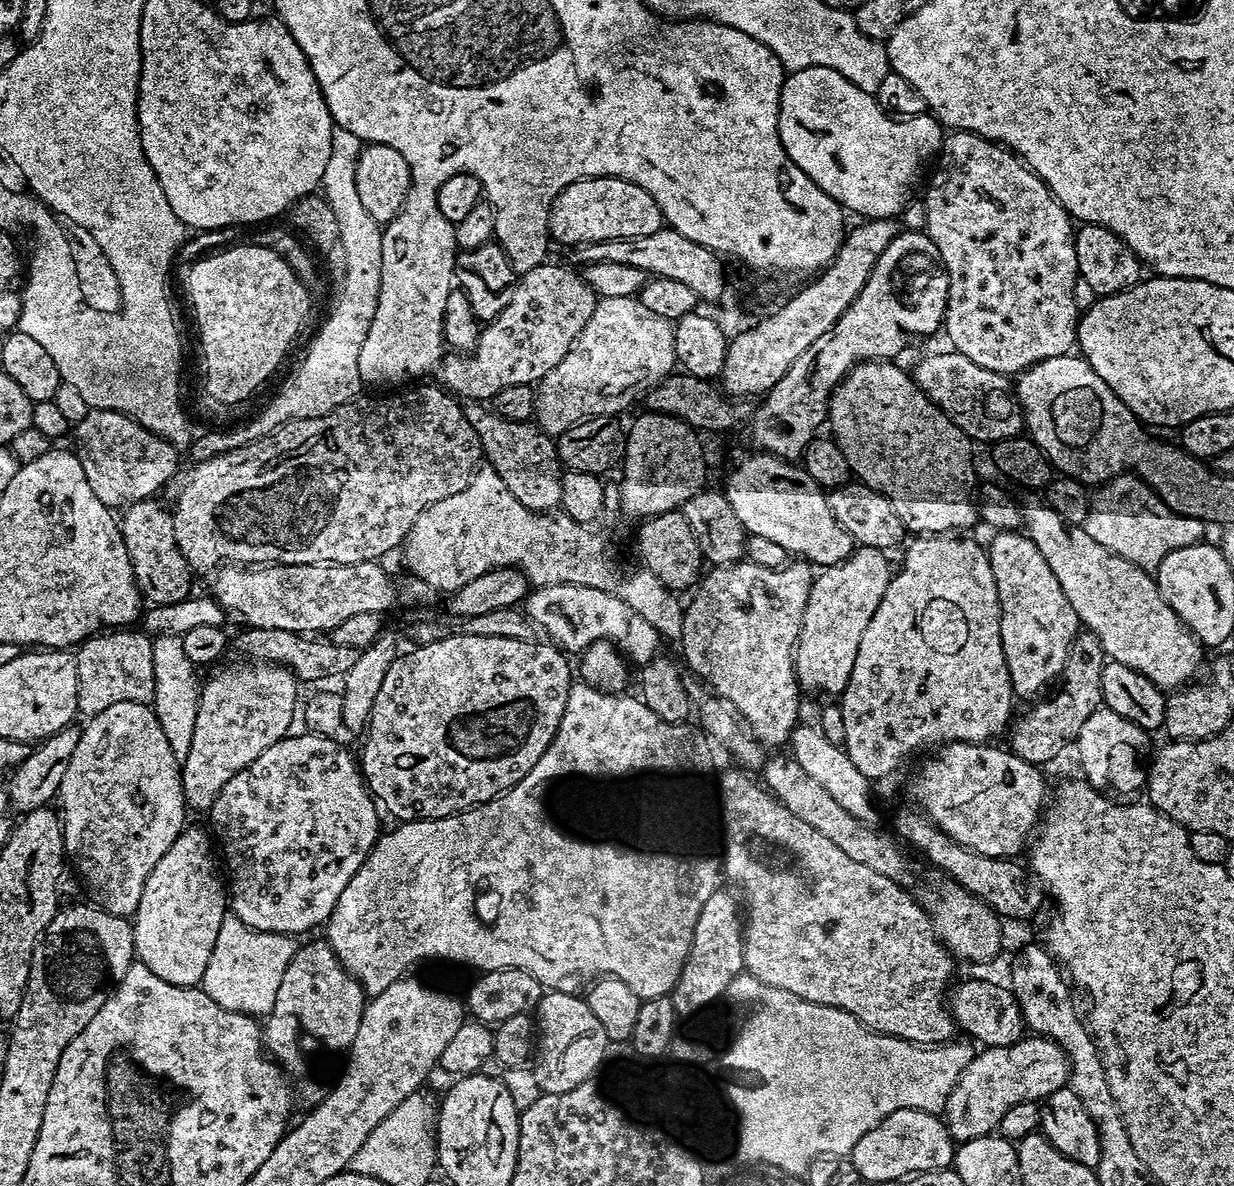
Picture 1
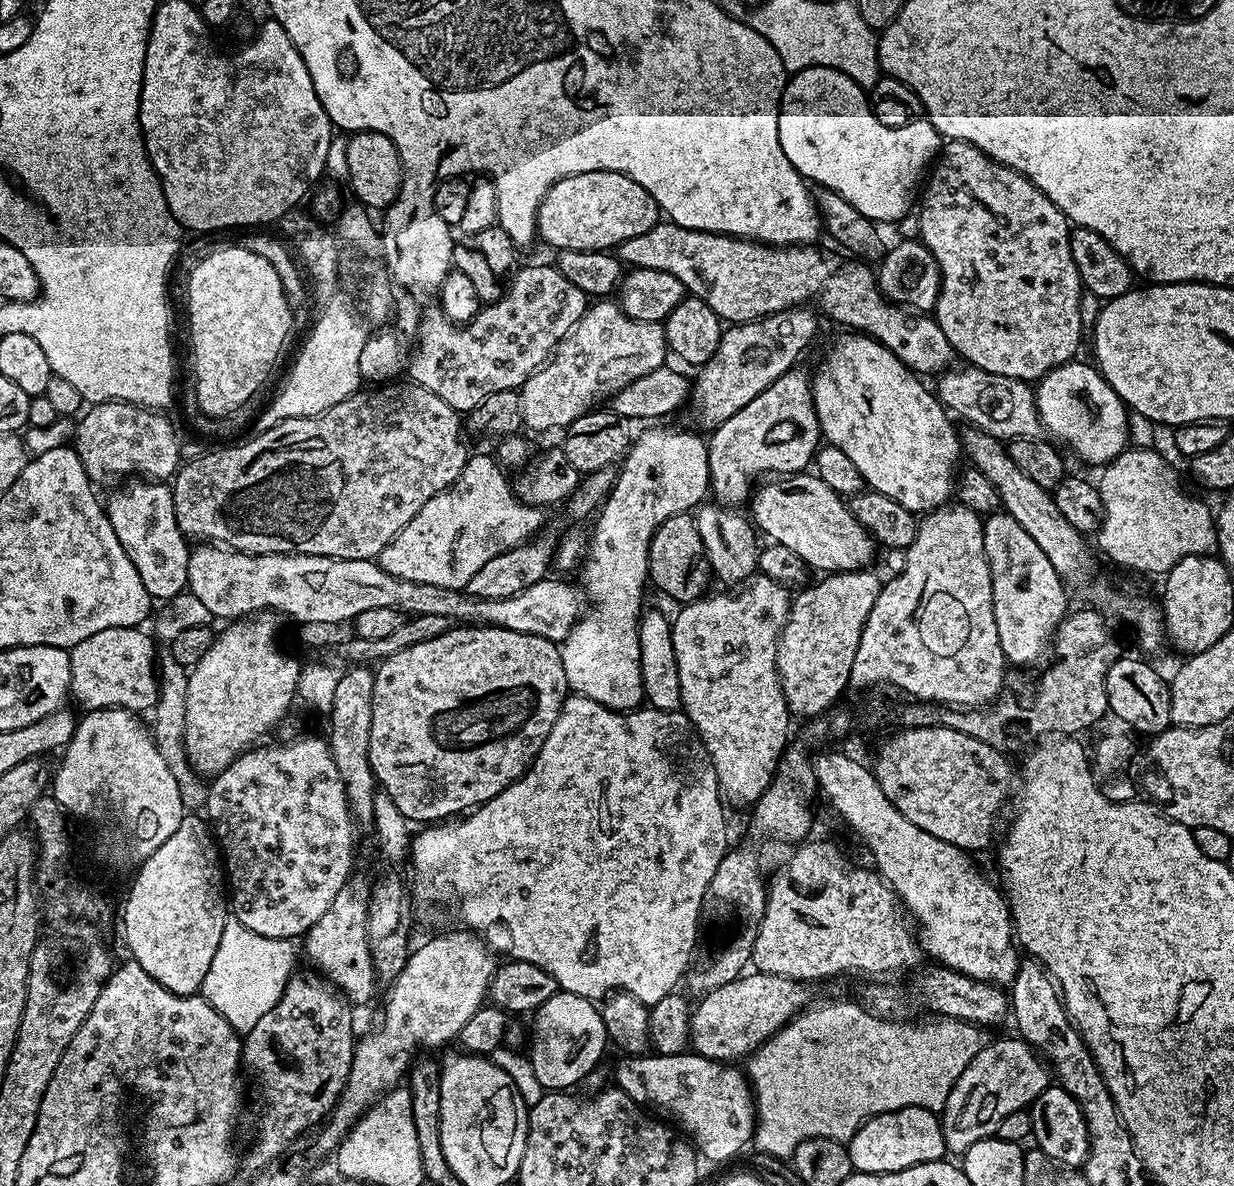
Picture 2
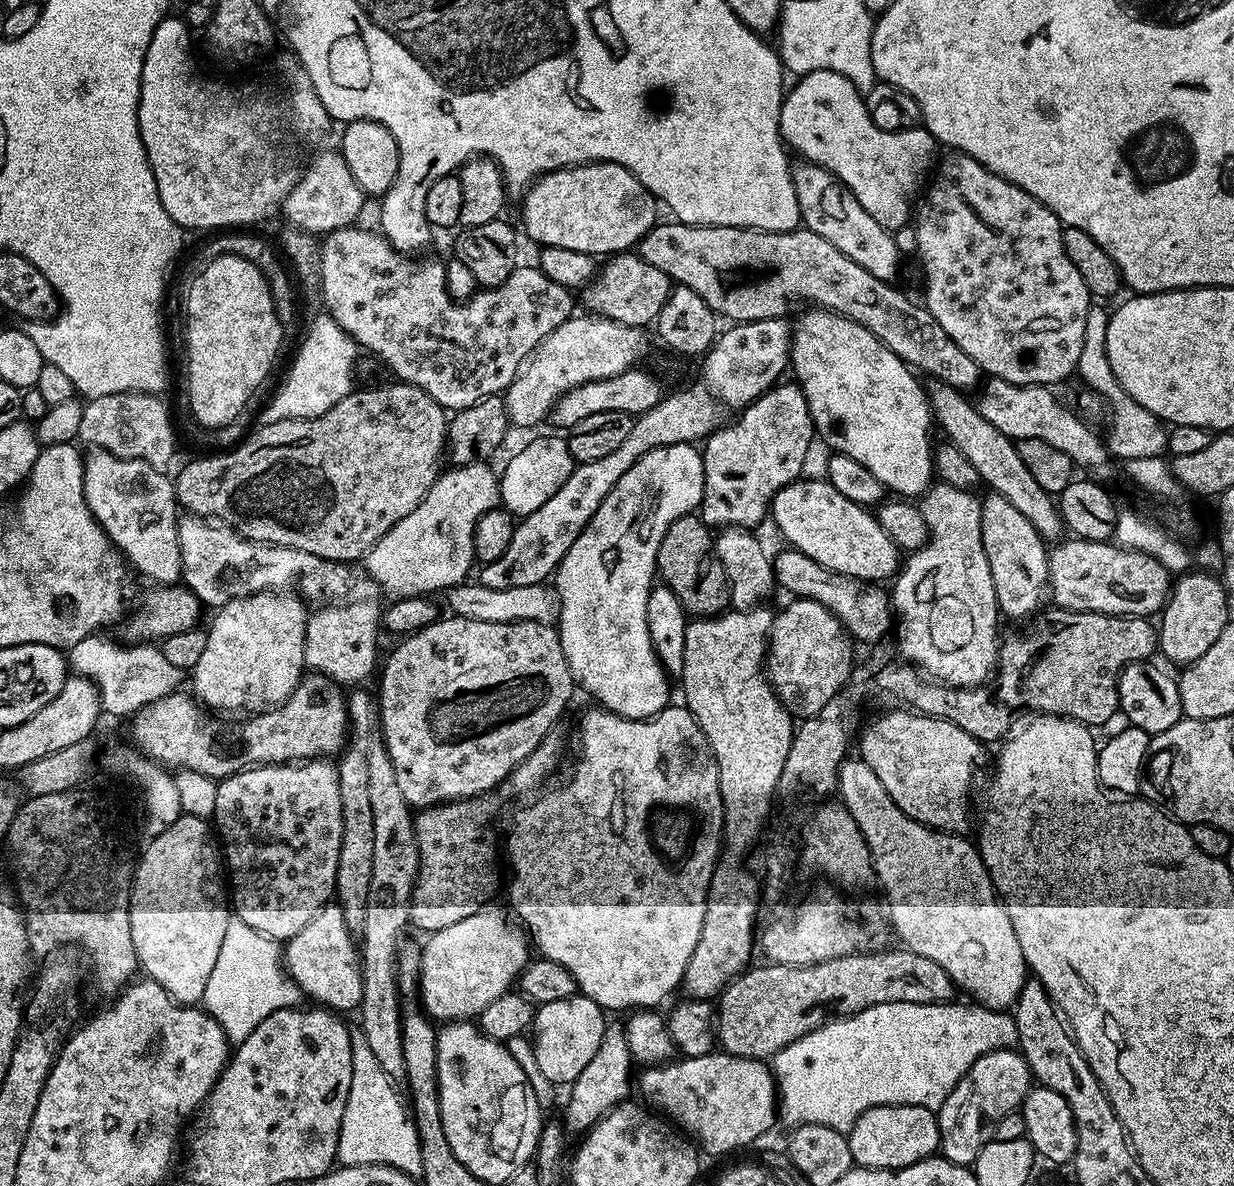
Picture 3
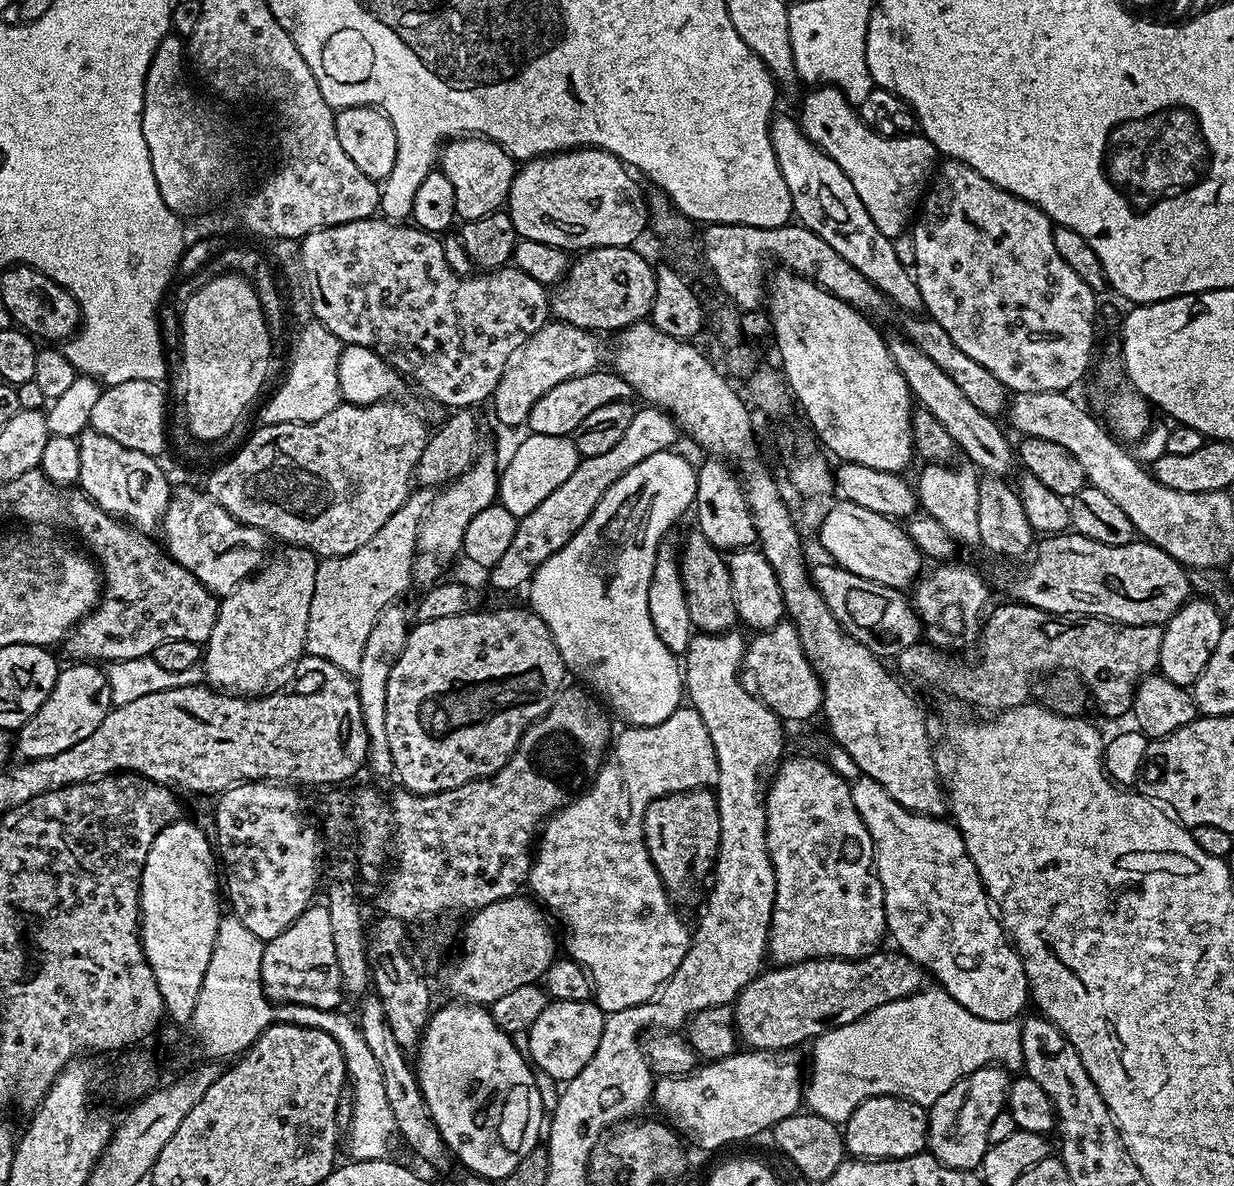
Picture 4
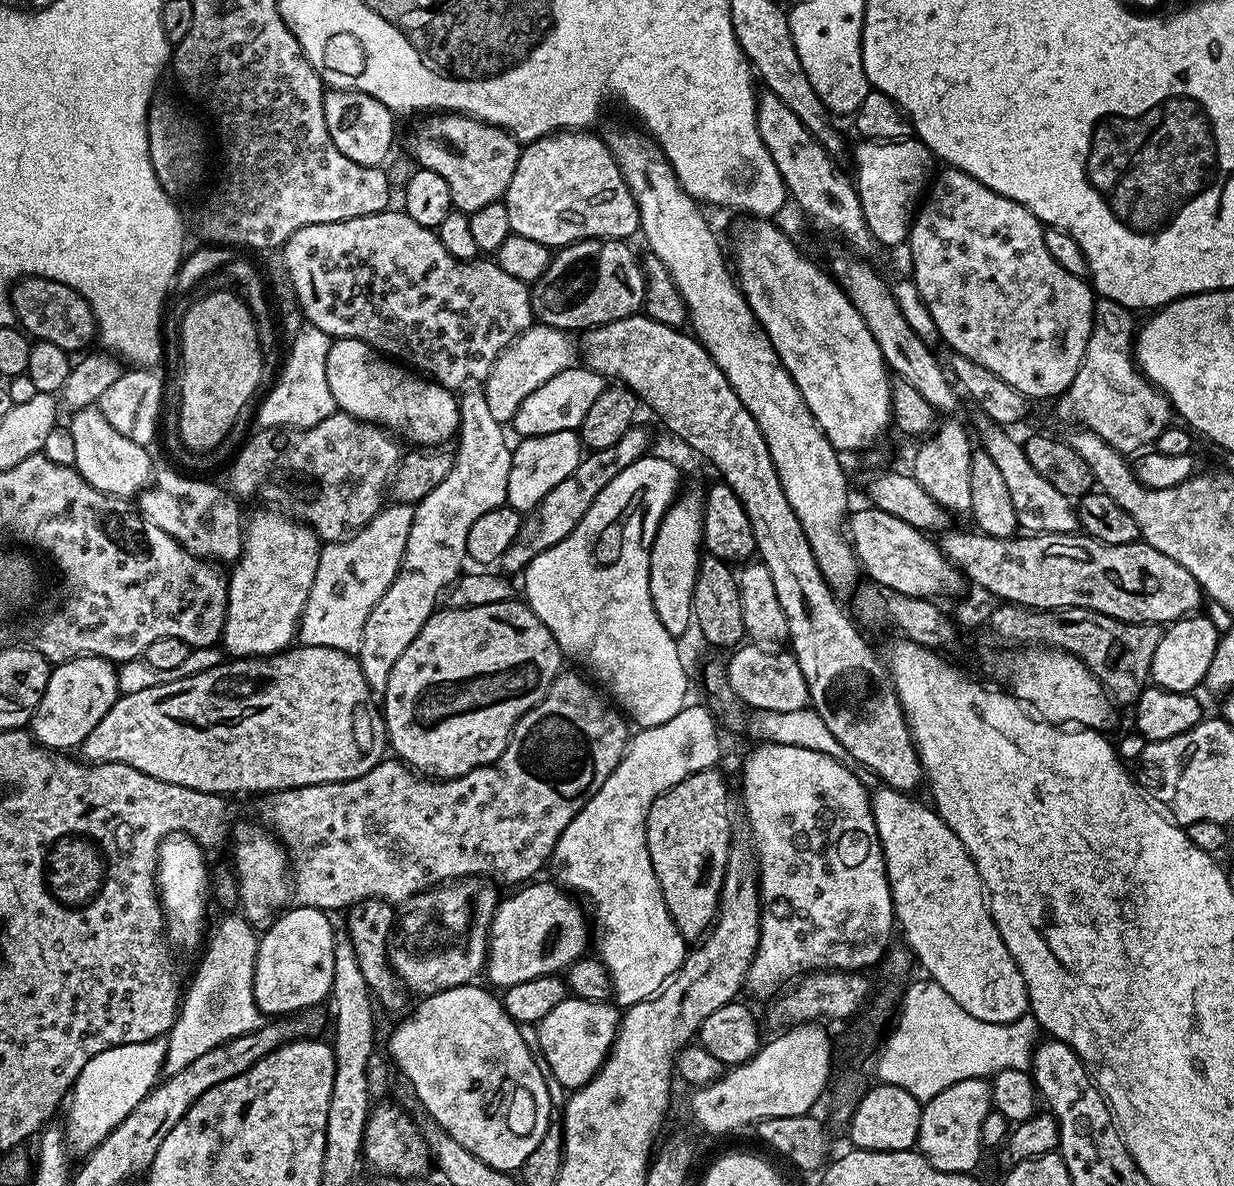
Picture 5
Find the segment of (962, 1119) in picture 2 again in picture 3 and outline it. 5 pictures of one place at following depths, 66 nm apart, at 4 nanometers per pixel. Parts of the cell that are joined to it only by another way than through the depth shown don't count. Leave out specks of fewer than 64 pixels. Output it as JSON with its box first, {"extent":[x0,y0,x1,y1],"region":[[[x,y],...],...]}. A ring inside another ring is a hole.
{"extent":[936,1048,1034,1166],"region":[[[999,1048],[982,1054],[964,1077],[950,1090],[946,1102],[936,1112],[937,1128],[940,1131],[939,1155],[945,1160],[972,1166],[982,1146],[989,1139],[990,1129],[998,1118],[1017,1111],[1028,1089],[1034,1081],[1028,1064],[1019,1051],[1012,1048]]]}

